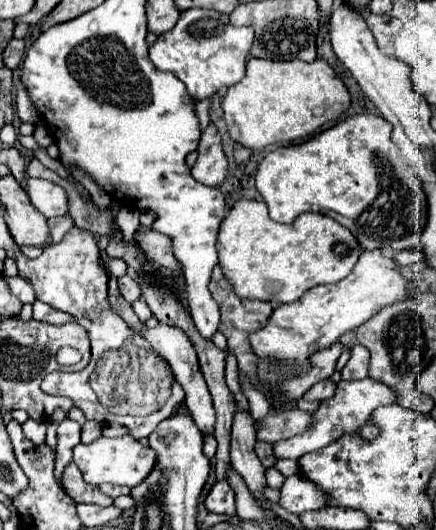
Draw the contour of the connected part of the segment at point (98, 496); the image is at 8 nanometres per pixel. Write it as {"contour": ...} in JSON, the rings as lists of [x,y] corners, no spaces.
{"contour":[[[70,463],[70,465],[64,467],[62,487],[64,487],[64,491],[66,491],[76,503],[96,503],[96,505],[100,505],[100,507],[112,505],[112,497],[104,495],[98,487],[88,485],[88,483],[82,481],[80,477],[82,477],[82,475],[80,475],[78,467],[74,467],[74,463]]]}

